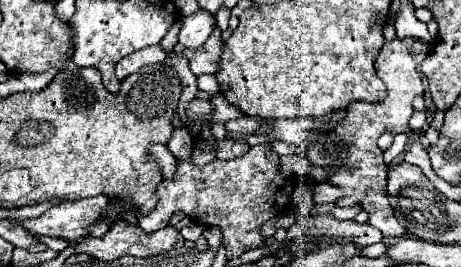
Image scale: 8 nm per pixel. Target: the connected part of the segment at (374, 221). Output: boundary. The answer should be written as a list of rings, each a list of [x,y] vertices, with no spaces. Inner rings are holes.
[[[398,39],[384,43],[384,49],[380,51],[380,55],[376,59],[376,73],[388,87],[386,99],[380,103],[356,101],[356,103],[348,105],[346,117],[342,121],[338,121],[338,125],[332,131],[310,133],[306,155],[308,155],[312,169],[324,169],[328,173],[334,171],[334,175],[326,177],[326,181],[330,185],[338,187],[344,195],[360,195],[362,197],[360,207],[368,213],[368,223],[372,227],[380,229],[384,237],[400,237],[406,231],[394,219],[392,205],[388,203],[388,193],[386,193],[388,175],[386,173],[388,173],[390,165],[386,165],[382,159],[382,149],[378,147],[378,137],[382,133],[392,133],[392,135],[404,133],[404,135],[412,137],[412,129],[408,127],[408,121],[414,113],[412,99],[416,95],[424,93],[424,85],[422,85],[422,75],[416,67],[412,49]]]

